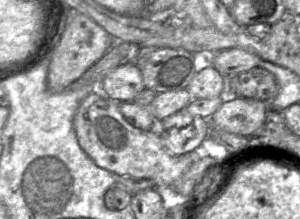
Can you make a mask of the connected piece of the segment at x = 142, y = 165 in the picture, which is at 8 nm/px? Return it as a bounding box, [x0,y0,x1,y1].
[73,88,201,188]

